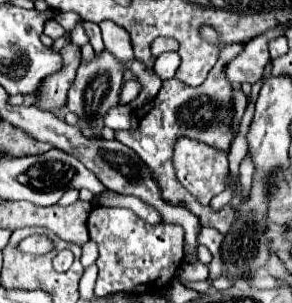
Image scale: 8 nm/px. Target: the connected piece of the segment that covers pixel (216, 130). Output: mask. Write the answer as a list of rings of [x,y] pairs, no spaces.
[[[231,43],[231,45],[221,47],[219,61],[209,71],[209,77],[205,79],[205,83],[201,83],[199,87],[189,87],[185,83],[179,83],[177,79],[163,81],[159,95],[147,107],[147,115],[143,119],[139,119],[139,123],[135,127],[131,127],[129,131],[117,131],[117,139],[121,143],[125,143],[127,147],[131,147],[141,157],[141,161],[149,167],[153,179],[159,183],[161,197],[167,203],[187,207],[193,215],[199,217],[201,227],[213,227],[223,235],[229,231],[231,223],[235,221],[233,205],[225,205],[223,209],[215,211],[211,207],[201,205],[187,189],[183,189],[183,185],[175,177],[175,169],[173,169],[173,147],[175,147],[175,141],[179,137],[189,137],[189,139],[197,139],[199,143],[205,143],[209,147],[215,147],[219,151],[229,153],[231,139],[233,139],[233,129],[231,129],[231,123],[233,123],[233,85],[229,83],[229,79],[225,75],[225,67],[241,51],[243,51],[243,45],[239,45],[239,43]]]

